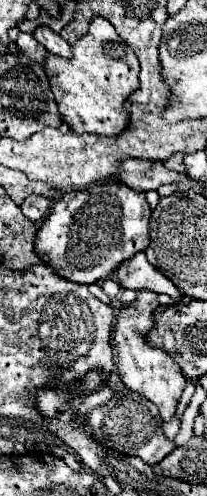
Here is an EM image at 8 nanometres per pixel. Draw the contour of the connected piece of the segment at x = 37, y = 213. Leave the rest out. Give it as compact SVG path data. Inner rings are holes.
M30 195L30 197L26 197L24 203L20 205L22 213L24 213L32 223L40 221L40 219L44 217L44 213L48 211L48 207L50 207L50 199L48 199L48 197L42 197L42 195Z

